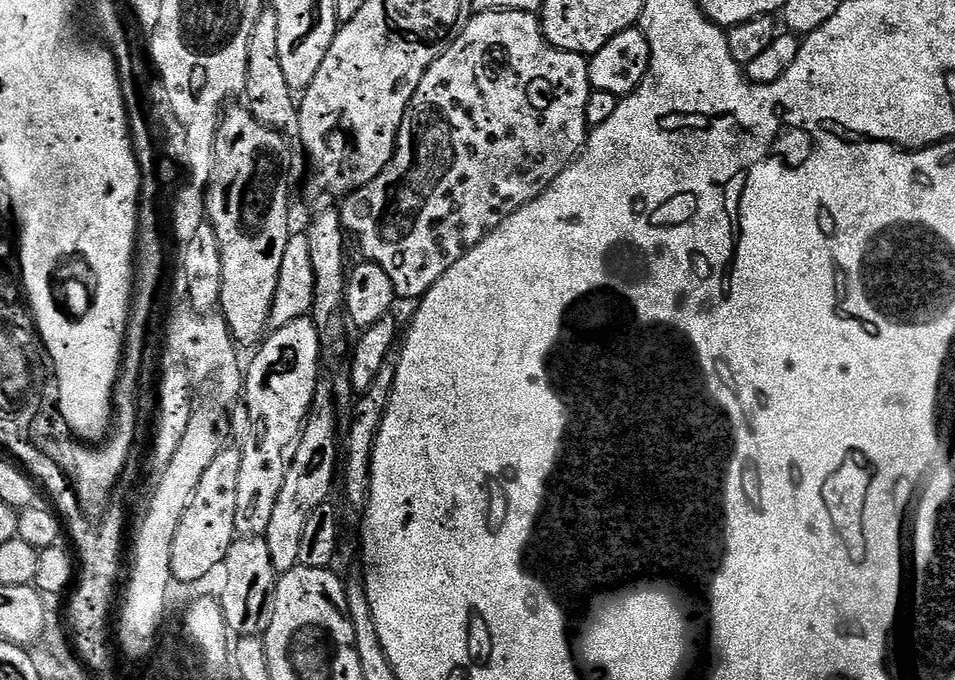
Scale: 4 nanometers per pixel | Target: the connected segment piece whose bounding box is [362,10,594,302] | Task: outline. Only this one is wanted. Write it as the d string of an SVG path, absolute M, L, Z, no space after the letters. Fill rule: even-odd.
M506 10L505 12L478 12L469 20L462 34L450 45L441 56L429 66L414 98L408 103L408 112L400 127L400 137L396 140L396 152L392 156L382 174L368 183L363 189L362 196L372 211L373 228L368 232L368 256L373 264L382 266L386 274L390 274L390 282L394 286L397 297L401 301L419 301L482 238L486 238L510 214L514 214L522 206L534 202L558 178L558 174L567 168L584 150L588 143L590 127L586 118L588 96L594 91L588 80L588 60L576 52L567 52L554 47L544 36L540 25L540 17L535 12L519 12Z

